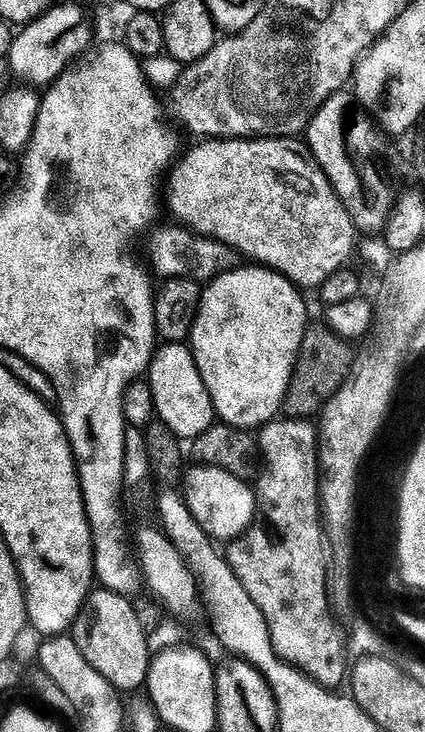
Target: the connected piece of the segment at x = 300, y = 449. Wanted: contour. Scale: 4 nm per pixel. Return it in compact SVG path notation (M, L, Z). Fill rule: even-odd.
M278 418L268 425L265 425L259 433L258 439L260 441L260 451L262 457L262 467L258 472L258 481L260 485L256 484L254 491L258 501L258 512L264 520L272 516L272 528L267 525L253 527L250 531L246 532L239 539L231 541L230 547L232 548L226 552L226 557L232 565L233 570L236 572L237 577L241 580L243 586L249 591L250 596L259 604L260 608L268 620L268 626L271 630L273 646L277 654L280 656L281 661L285 665L293 668L299 668L304 675L310 677L314 682L321 684L323 688L329 690L340 690L344 684L344 679L349 679L350 668L348 672L348 664L350 665L350 653L346 643L345 633L342 631L341 625L338 623L330 603L330 556L326 551L326 533L324 530L324 522L320 510L320 457L319 457L319 433L317 427L311 421L299 418Z

